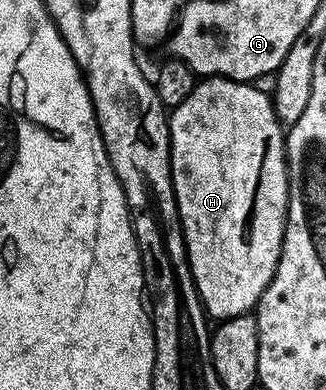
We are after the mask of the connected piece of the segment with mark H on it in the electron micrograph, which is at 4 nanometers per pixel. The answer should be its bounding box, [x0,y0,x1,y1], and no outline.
[169,77,287,321]

